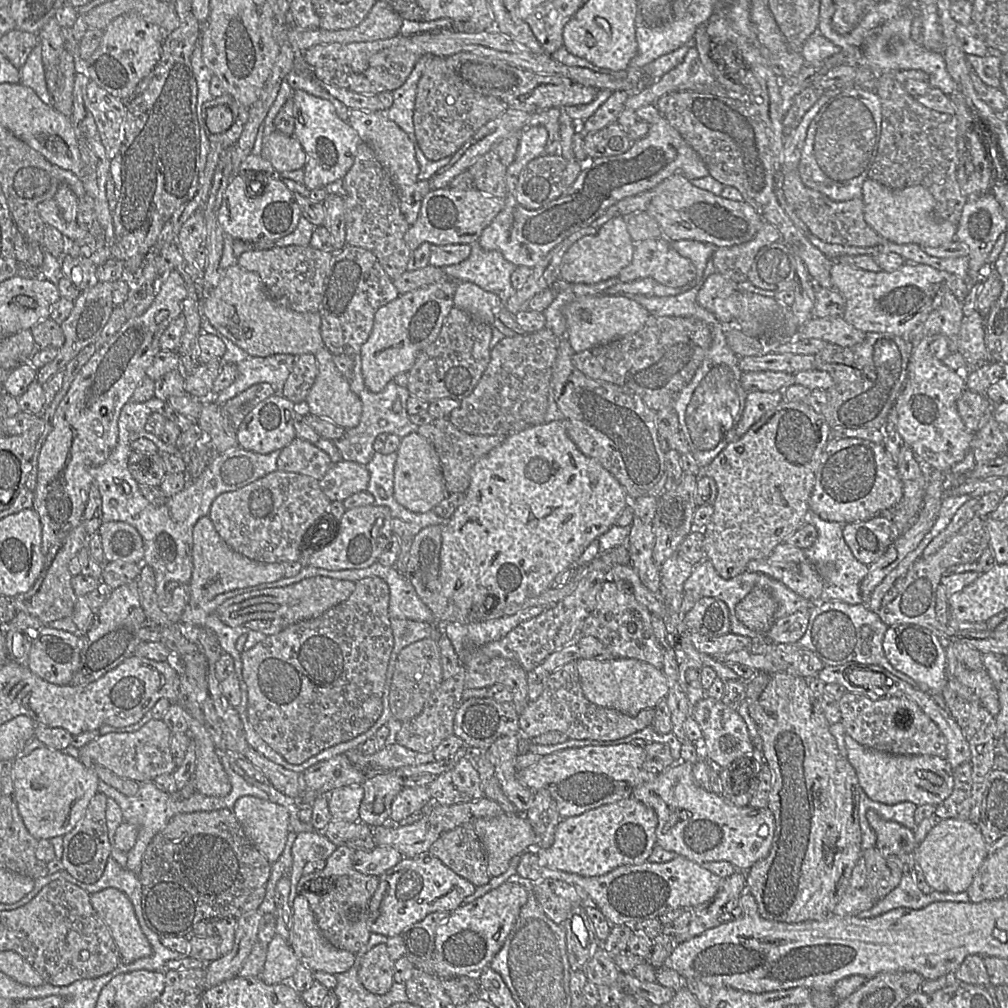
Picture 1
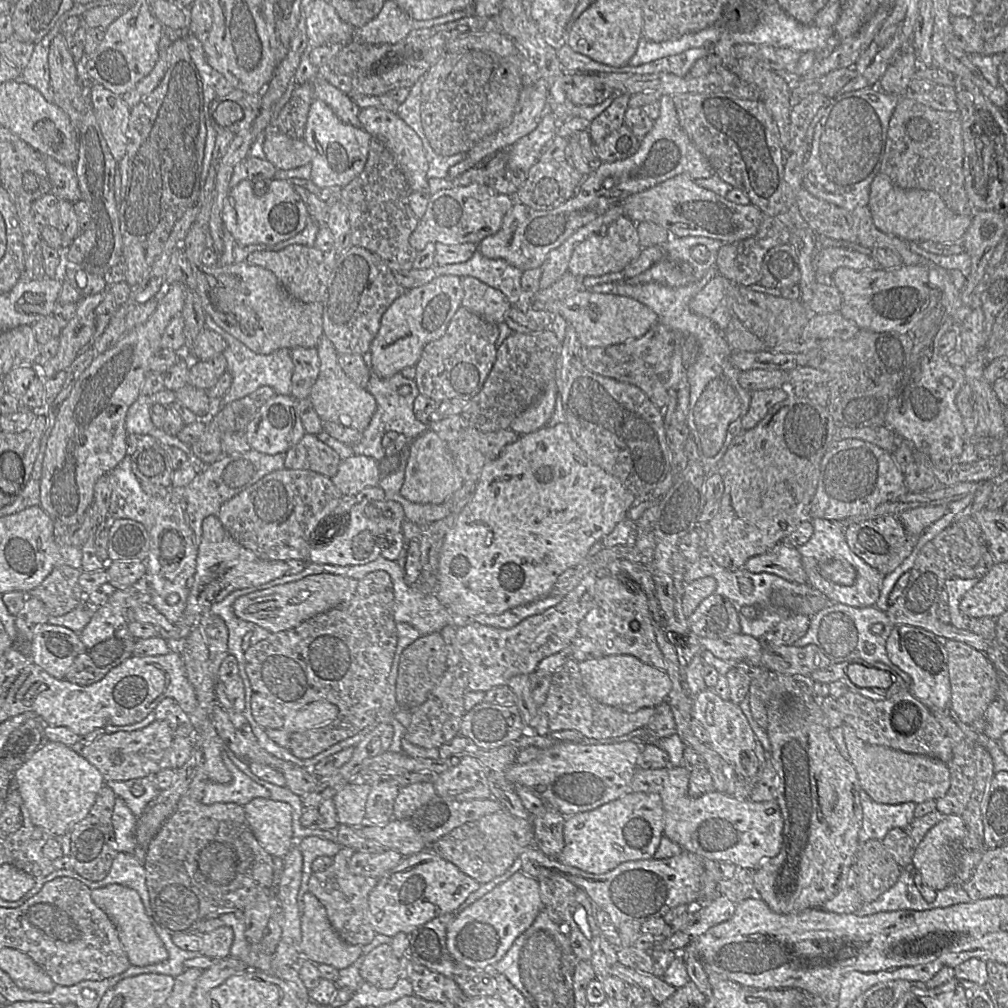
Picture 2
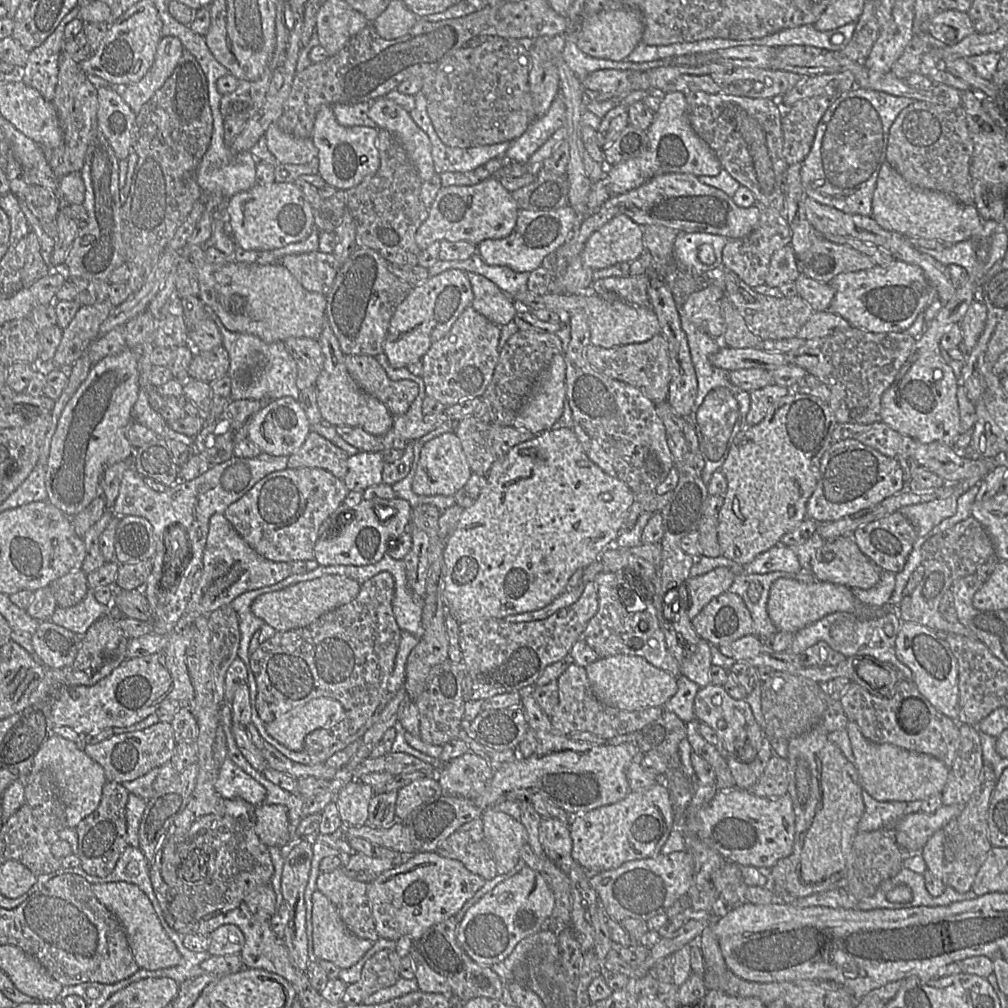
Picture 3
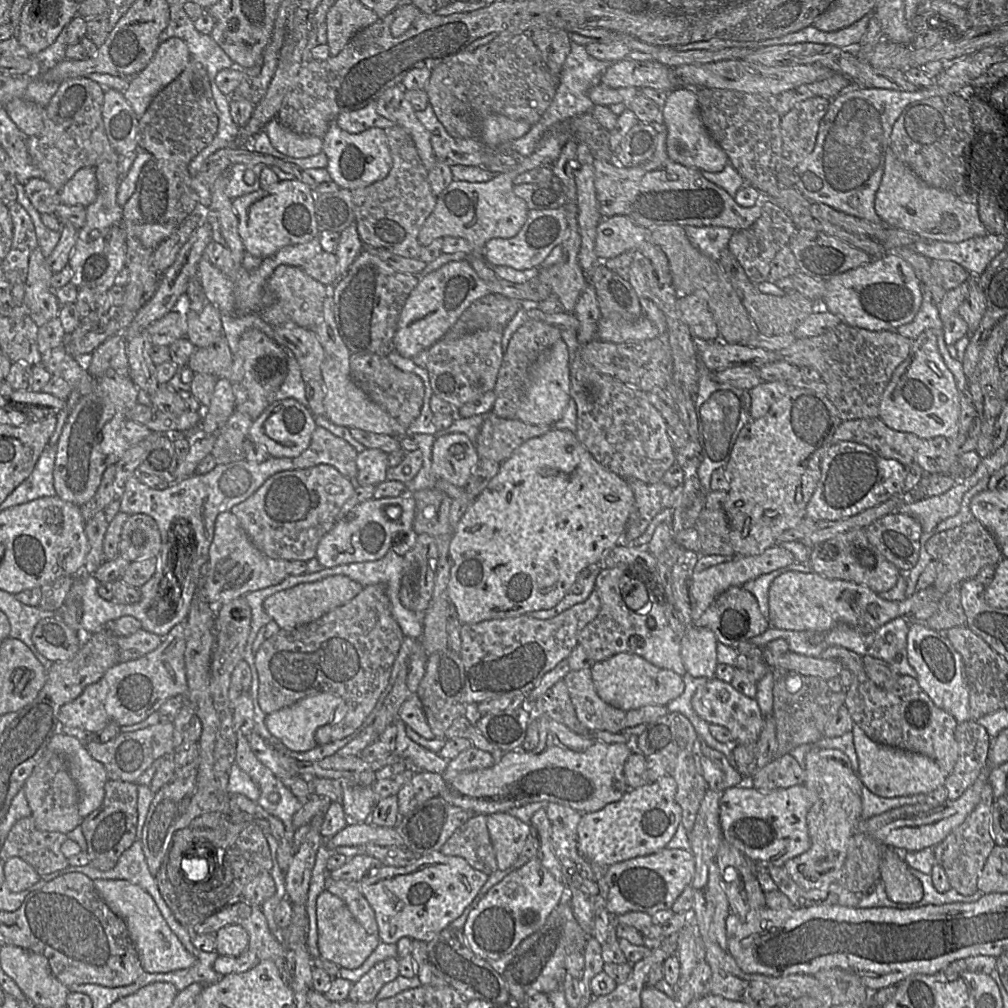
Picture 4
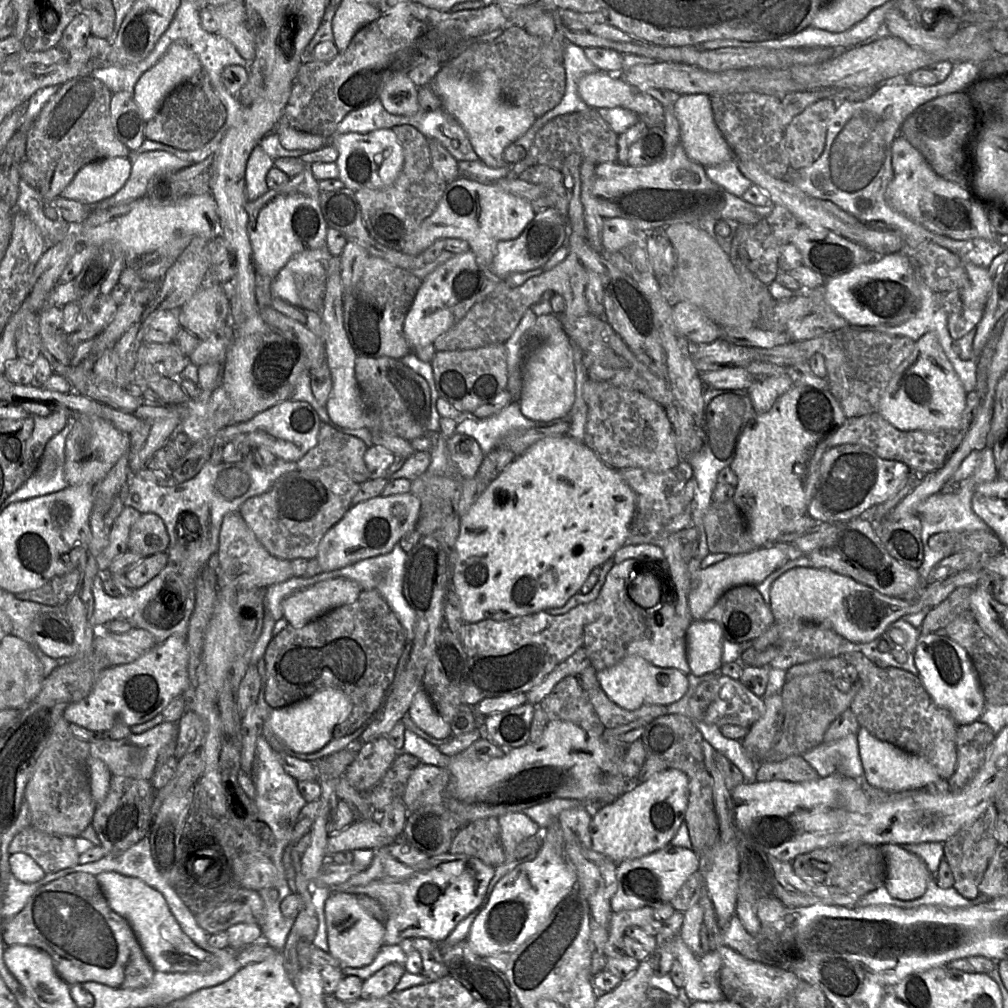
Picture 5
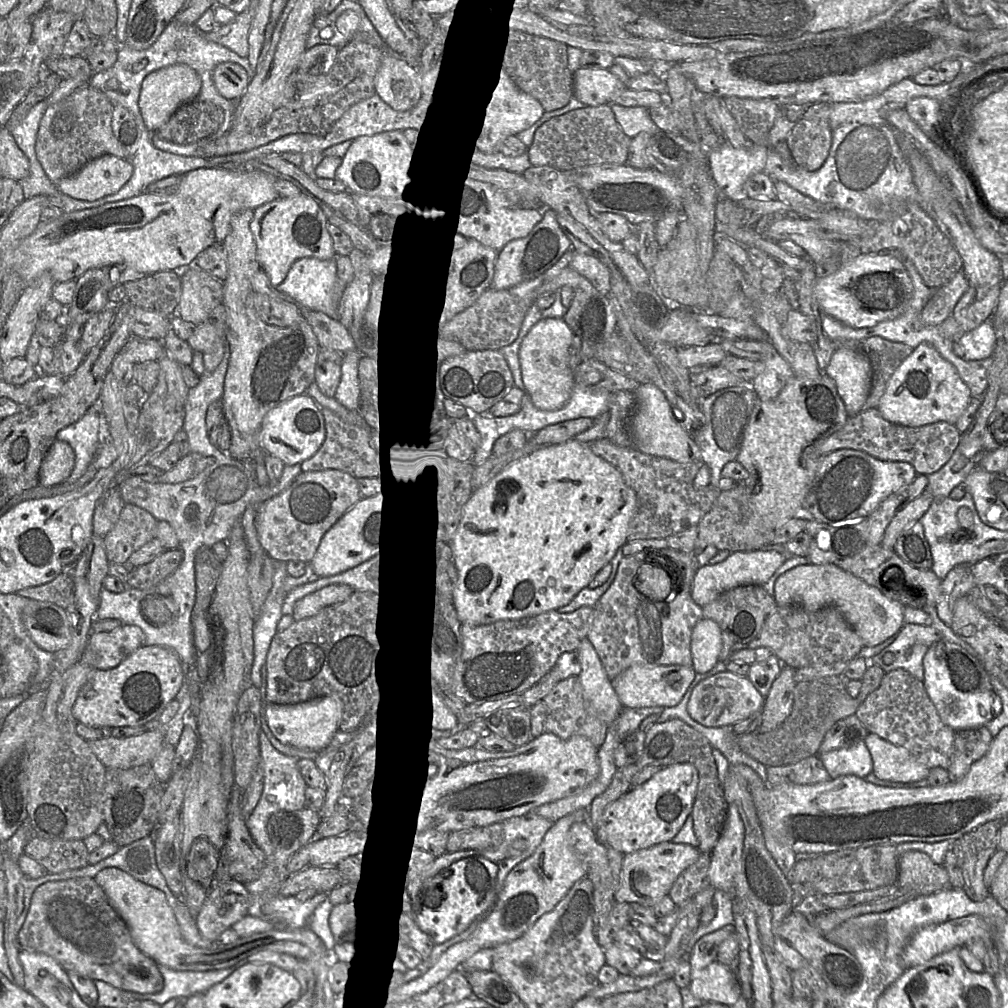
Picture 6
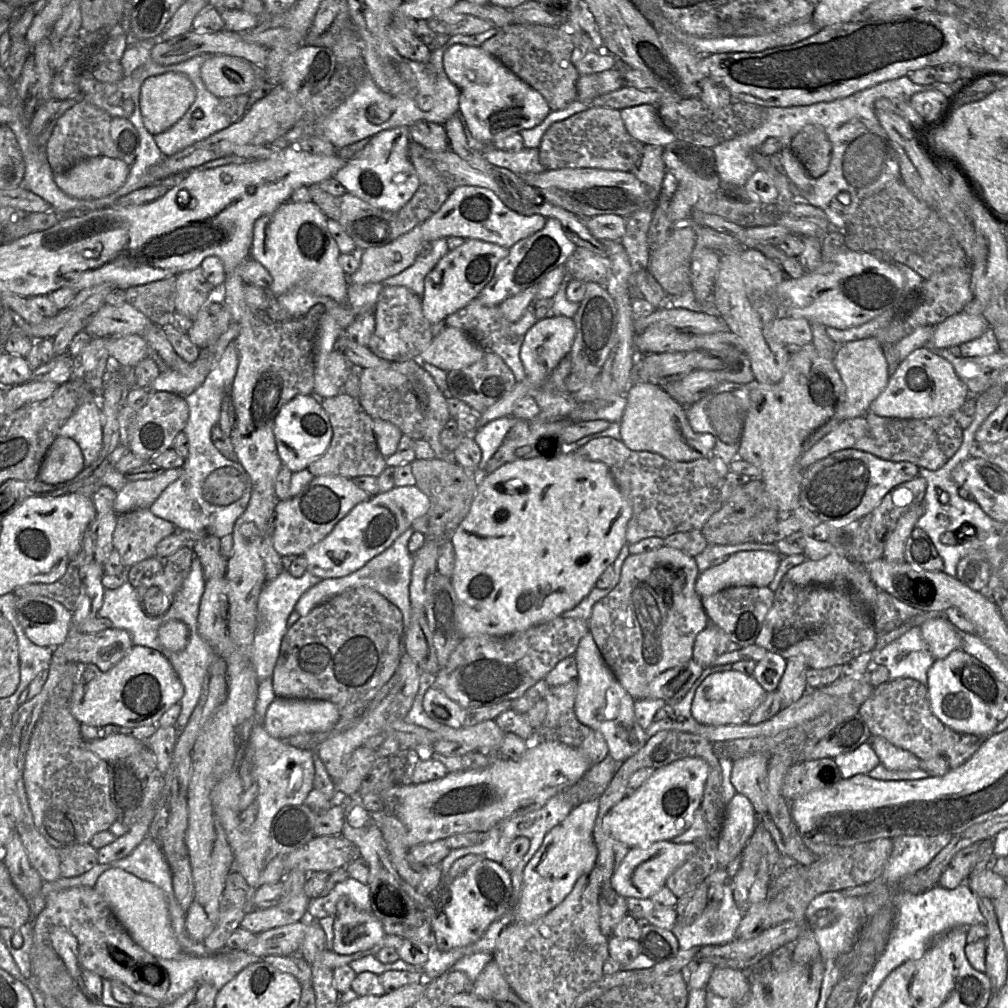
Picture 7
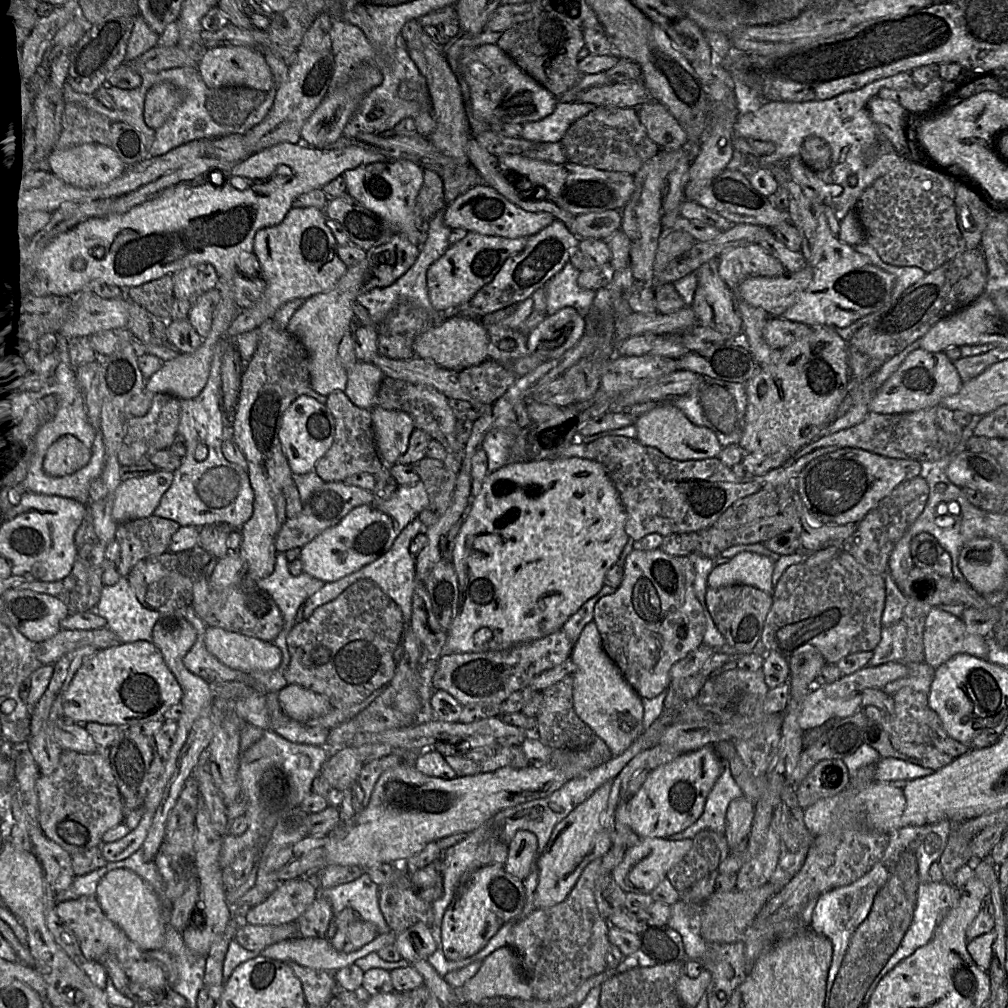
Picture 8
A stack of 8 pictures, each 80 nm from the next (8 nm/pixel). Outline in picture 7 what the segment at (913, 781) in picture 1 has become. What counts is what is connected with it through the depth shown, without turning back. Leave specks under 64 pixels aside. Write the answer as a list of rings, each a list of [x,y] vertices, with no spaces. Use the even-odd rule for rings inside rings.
[[[872,736],[869,742],[880,763],[889,770],[916,770],[920,761],[911,752],[899,748],[881,736]]]

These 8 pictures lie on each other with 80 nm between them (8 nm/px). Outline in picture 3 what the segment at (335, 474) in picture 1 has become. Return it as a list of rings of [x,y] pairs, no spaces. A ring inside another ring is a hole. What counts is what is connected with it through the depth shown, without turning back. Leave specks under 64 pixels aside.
[[[359,452],[348,458],[348,471],[343,482],[349,491],[362,491],[377,486],[382,480],[384,466],[380,452]]]

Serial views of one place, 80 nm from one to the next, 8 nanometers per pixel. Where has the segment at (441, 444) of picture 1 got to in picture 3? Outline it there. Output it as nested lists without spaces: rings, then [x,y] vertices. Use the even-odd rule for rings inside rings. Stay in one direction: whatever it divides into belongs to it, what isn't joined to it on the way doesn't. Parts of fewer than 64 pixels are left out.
[[[474,416],[456,422],[453,433],[461,441],[472,473],[479,475],[487,475],[492,465],[514,446],[536,436],[526,429],[485,423]]]

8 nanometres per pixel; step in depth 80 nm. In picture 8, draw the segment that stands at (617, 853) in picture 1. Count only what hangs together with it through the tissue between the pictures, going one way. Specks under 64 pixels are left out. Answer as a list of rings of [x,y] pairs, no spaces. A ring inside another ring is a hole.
[[[713,745],[683,753],[674,760],[649,771],[637,793],[621,802],[615,822],[627,825],[640,839],[668,838],[692,825],[703,813],[706,798],[723,769]]]

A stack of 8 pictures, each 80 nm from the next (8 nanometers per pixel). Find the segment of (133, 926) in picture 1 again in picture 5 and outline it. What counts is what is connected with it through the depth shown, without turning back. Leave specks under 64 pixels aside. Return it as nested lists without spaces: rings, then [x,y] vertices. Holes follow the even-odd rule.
[[[114,871],[101,872],[96,879],[111,908],[130,924],[138,943],[156,972],[210,972],[218,964],[213,951],[229,951],[237,954],[237,950],[229,946],[222,949],[212,948],[212,952],[197,946],[182,931],[164,896],[140,879]]]

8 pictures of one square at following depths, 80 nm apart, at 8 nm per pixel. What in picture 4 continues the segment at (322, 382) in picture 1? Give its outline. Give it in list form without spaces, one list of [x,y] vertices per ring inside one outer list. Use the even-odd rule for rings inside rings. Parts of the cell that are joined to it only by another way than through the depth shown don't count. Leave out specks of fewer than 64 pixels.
[[[331,291],[325,299],[320,322],[314,329],[324,349],[321,378],[325,387],[323,403],[325,407],[325,416],[328,420],[338,426],[357,428],[377,434],[385,434],[391,437],[403,438],[407,436],[405,428],[381,406],[371,400],[353,381],[350,373],[350,356],[352,353],[345,345],[339,333],[333,312]]]

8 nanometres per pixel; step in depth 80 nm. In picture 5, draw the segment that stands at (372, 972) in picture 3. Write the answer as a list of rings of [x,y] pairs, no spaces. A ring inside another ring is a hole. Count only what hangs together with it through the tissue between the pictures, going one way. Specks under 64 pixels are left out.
[[[387,964],[363,981],[360,998],[370,1000],[389,994],[395,989],[404,973],[402,965]]]

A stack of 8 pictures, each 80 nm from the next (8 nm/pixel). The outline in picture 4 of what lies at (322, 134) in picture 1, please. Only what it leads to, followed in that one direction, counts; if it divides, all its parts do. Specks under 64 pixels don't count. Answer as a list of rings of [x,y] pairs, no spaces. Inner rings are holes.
[[[335,120],[329,125],[322,140],[322,152],[328,158],[326,169],[341,188],[354,190],[366,187],[384,179],[391,170],[392,157],[385,130],[382,128],[373,127],[360,133],[349,133],[342,130]]]

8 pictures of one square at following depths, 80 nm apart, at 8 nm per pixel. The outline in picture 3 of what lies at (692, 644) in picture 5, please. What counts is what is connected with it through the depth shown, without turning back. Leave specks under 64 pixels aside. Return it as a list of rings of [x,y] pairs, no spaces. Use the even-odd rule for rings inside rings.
[[[699,638],[693,654],[680,662],[682,675],[698,684],[700,688],[707,686],[710,684],[711,659],[711,644]]]

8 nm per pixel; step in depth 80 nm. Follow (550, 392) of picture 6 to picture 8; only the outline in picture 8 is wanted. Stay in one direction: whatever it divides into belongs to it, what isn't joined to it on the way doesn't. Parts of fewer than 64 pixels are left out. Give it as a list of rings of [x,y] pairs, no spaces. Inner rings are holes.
[[[564,307],[546,316],[527,336],[527,353],[551,361],[572,348],[582,337],[585,322],[573,307]]]

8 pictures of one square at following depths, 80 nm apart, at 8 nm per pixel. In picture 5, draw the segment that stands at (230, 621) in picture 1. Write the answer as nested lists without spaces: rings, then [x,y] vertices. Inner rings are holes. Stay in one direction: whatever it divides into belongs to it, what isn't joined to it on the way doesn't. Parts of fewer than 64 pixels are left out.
[[[337,577],[298,590],[282,601],[282,616],[288,625],[301,627],[322,614],[355,601],[361,586],[354,580]]]

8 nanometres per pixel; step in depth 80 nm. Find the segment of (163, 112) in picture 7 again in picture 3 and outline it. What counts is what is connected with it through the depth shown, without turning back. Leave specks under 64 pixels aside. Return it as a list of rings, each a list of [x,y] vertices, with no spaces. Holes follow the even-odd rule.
[[[175,36],[161,37],[153,64],[145,75],[139,81],[127,86],[114,86],[135,114],[171,76],[184,49],[179,38]]]

